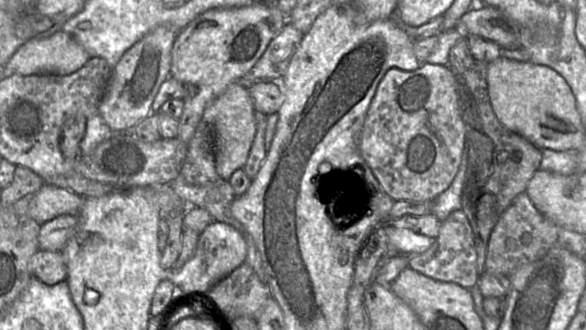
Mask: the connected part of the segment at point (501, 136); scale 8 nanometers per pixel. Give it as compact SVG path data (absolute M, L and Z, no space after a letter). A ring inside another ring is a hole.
M474 60L461 74L455 73L456 88L465 125L465 140L469 142L469 156L464 180L461 205L473 231L479 274L484 271L491 232L502 213L539 169L542 150L521 135L507 129L497 118L489 96L487 82L488 64ZM484 194L496 197L496 206L487 218L480 218L480 199Z

